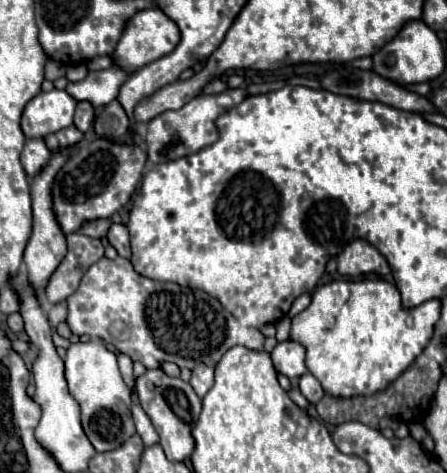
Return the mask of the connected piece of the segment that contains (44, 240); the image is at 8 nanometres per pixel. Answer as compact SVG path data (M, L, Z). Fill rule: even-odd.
M68 150L66 152L52 152L52 160L50 164L36 176L32 178L32 210L34 210L34 230L32 230L32 236L26 244L26 250L24 250L24 264L26 264L26 274L28 274L28 282L36 288L36 292L42 296L42 288L46 286L48 278L52 276L52 272L56 270L56 266L60 264L60 260L64 258L64 252L66 252L66 238L54 218L54 212L52 212L52 196L50 196L50 186L52 186L52 180L56 176L56 172L60 170L60 166L64 164L64 160L68 158Z

